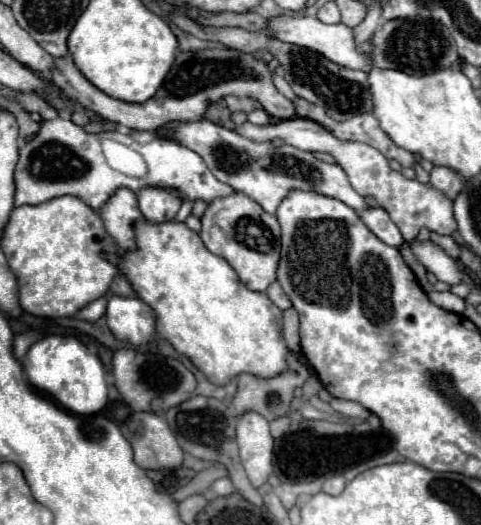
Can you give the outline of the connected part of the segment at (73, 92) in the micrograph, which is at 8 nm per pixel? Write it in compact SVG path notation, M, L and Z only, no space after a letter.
M204 49L204 51L180 51L176 63L172 65L164 85L158 93L146 103L126 103L114 99L100 89L96 89L68 59L56 59L60 63L60 75L52 75L52 83L60 87L68 97L72 97L82 107L96 111L102 119L122 125L126 129L138 131L154 131L160 123L168 123L168 119L202 119L206 107L214 101L220 101L224 95L248 95L262 103L266 113L276 119L294 119L298 117L296 107L290 99L286 99L272 83L272 73L266 63L256 61L250 53L242 53L236 49Z

